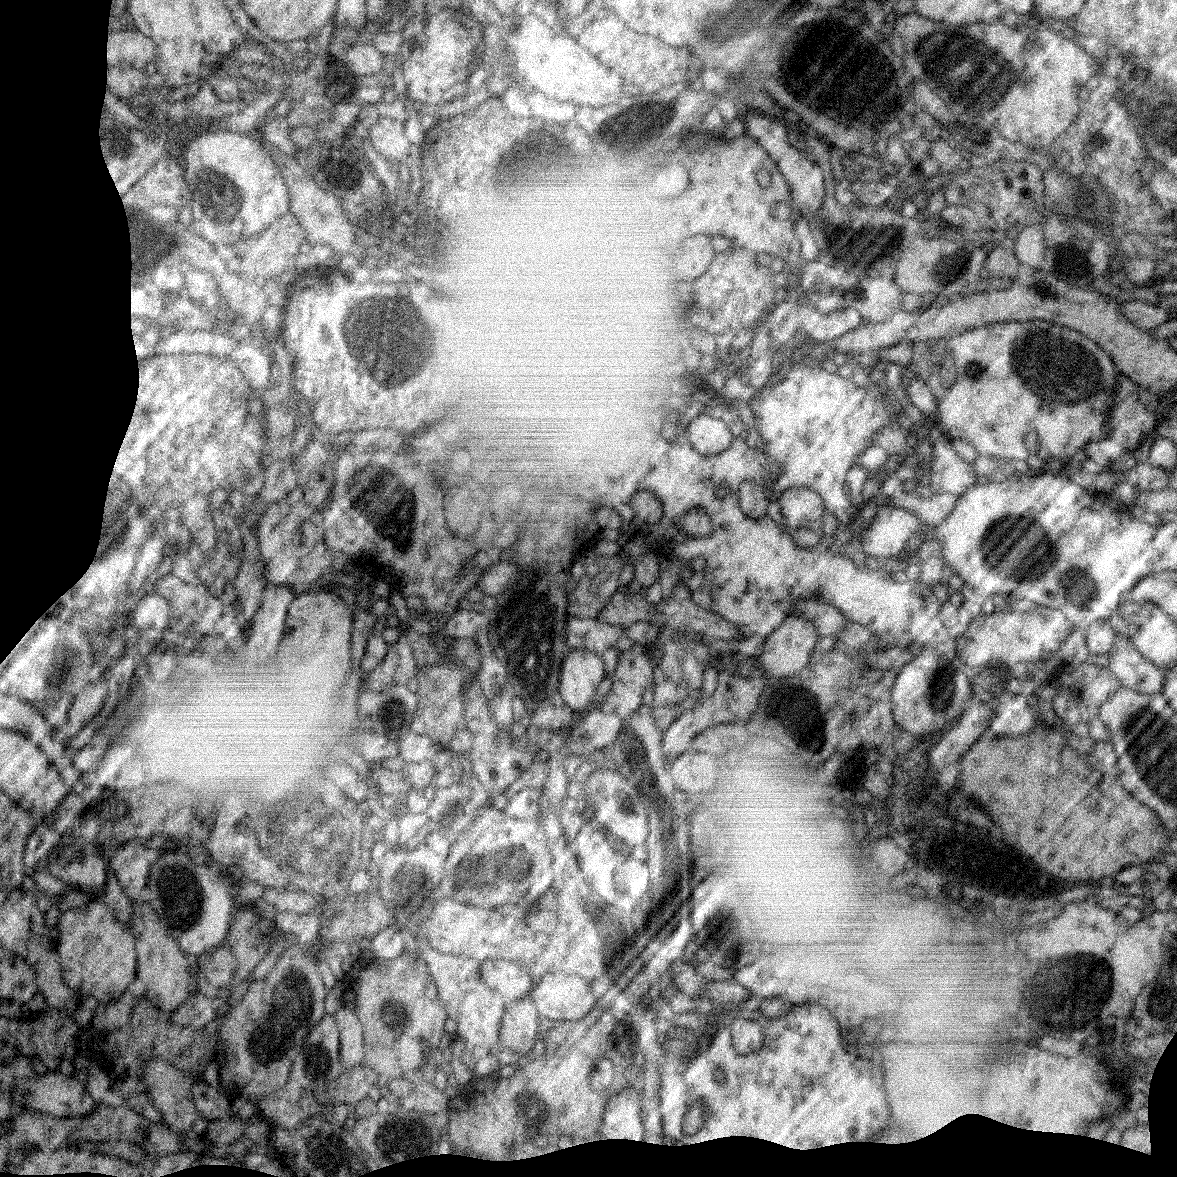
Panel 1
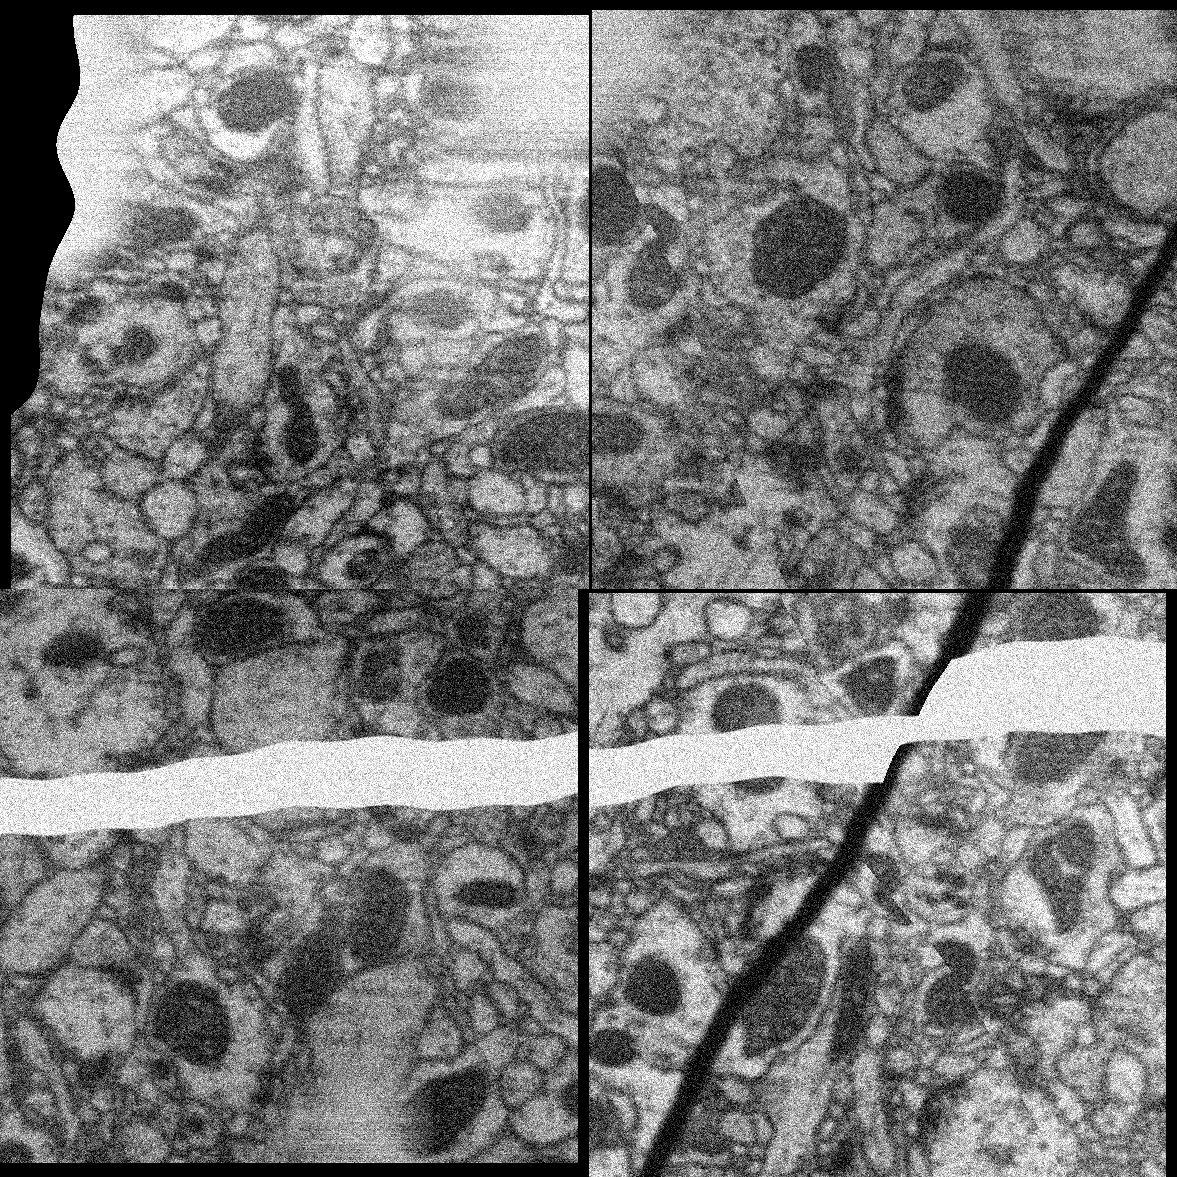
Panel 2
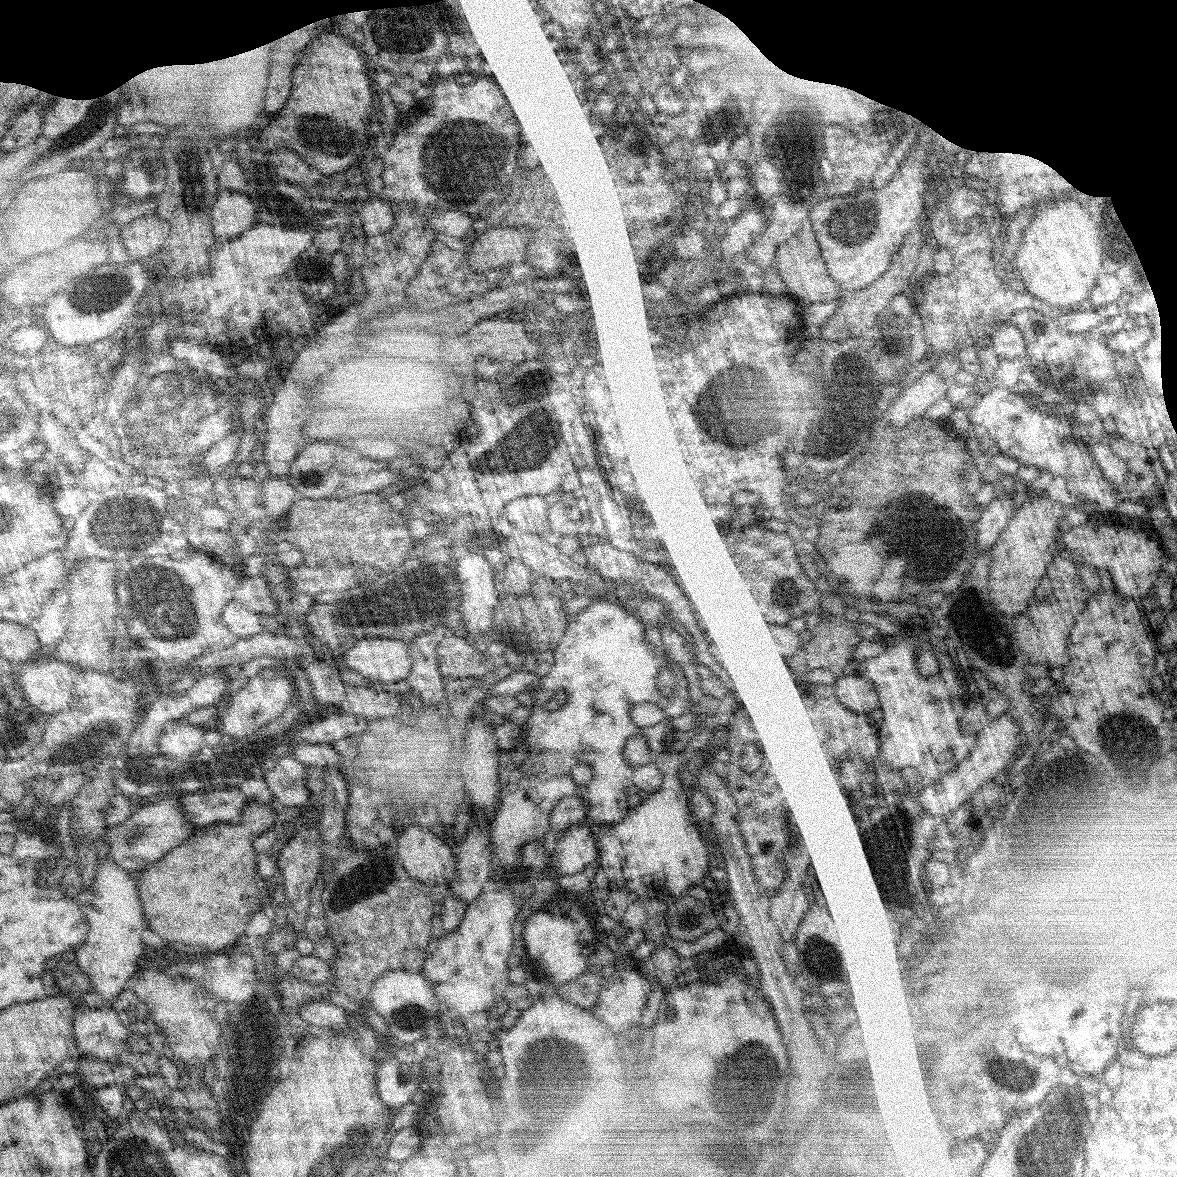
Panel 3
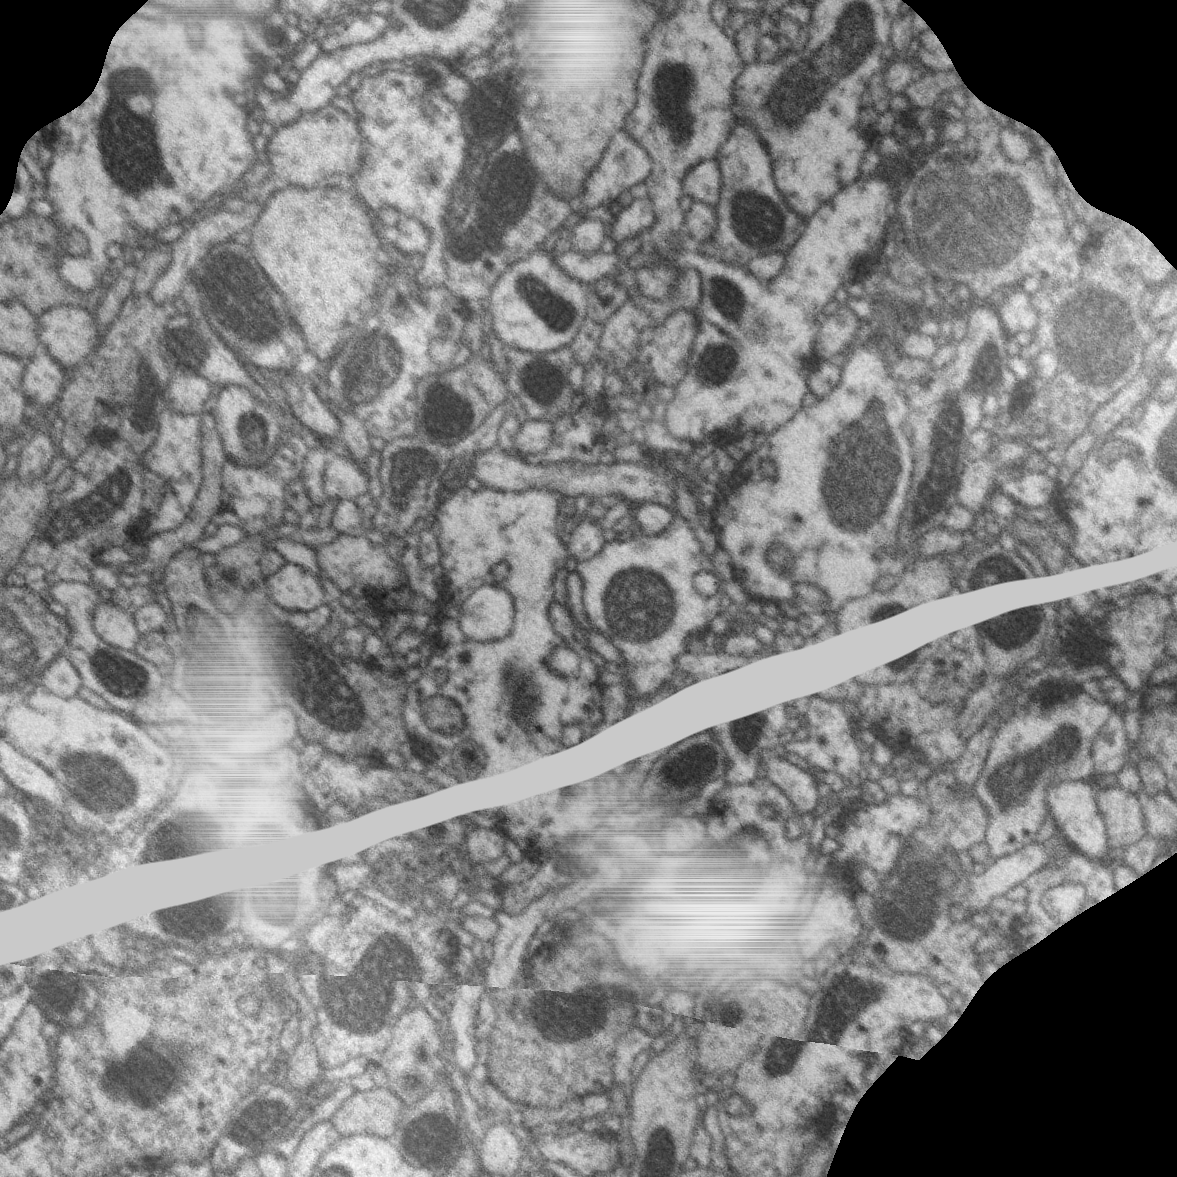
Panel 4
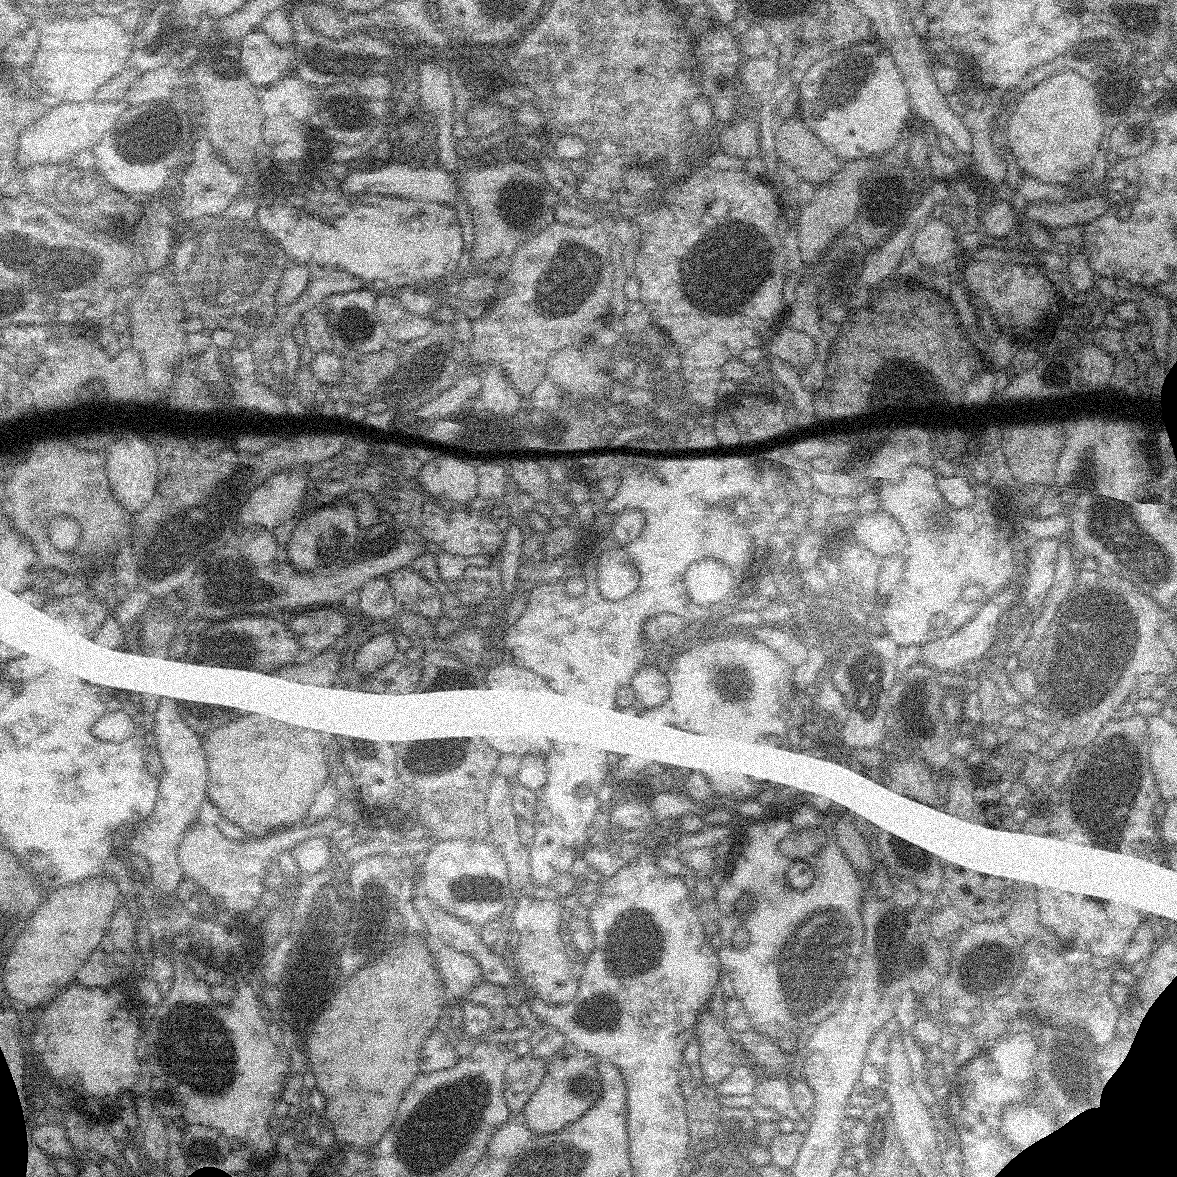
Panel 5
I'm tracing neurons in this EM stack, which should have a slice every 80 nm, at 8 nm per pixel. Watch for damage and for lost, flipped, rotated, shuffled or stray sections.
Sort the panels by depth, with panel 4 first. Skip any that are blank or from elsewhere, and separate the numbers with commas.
4, 2, 5, 1, 3

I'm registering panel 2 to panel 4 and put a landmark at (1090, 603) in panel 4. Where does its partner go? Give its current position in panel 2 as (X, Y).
(998, 1029)

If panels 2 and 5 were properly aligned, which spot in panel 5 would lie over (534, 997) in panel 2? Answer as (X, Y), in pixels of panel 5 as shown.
(525, 994)

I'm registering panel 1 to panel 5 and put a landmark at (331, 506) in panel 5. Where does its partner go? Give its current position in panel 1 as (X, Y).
(598, 801)

